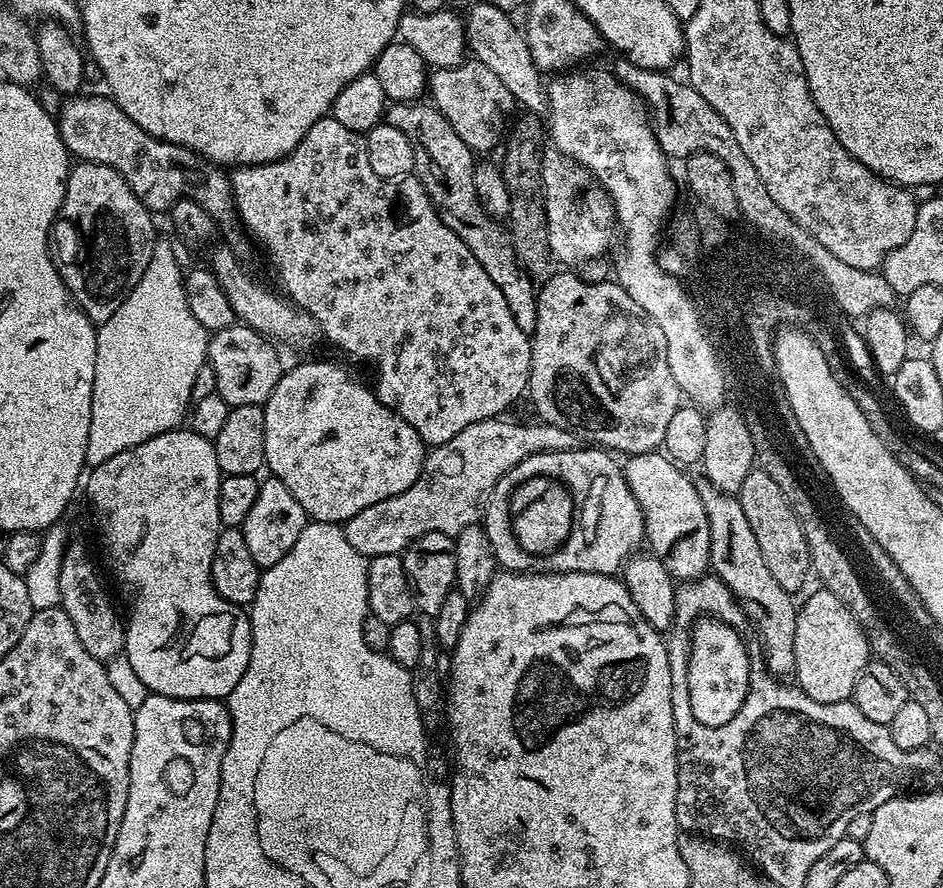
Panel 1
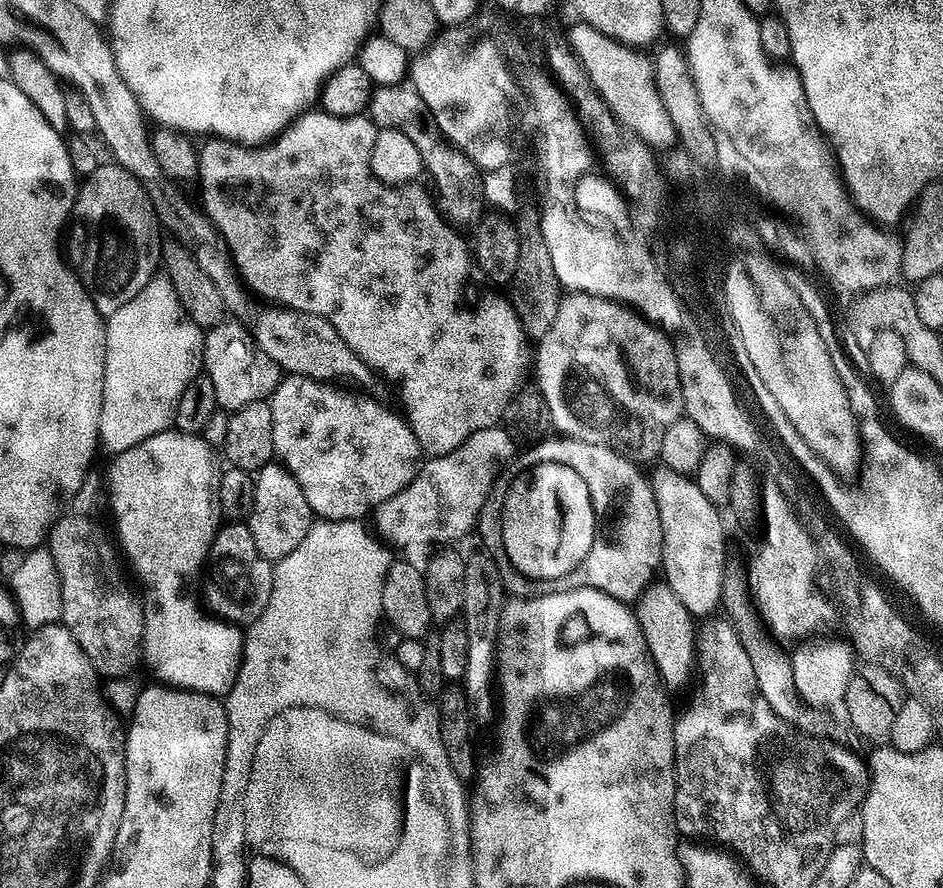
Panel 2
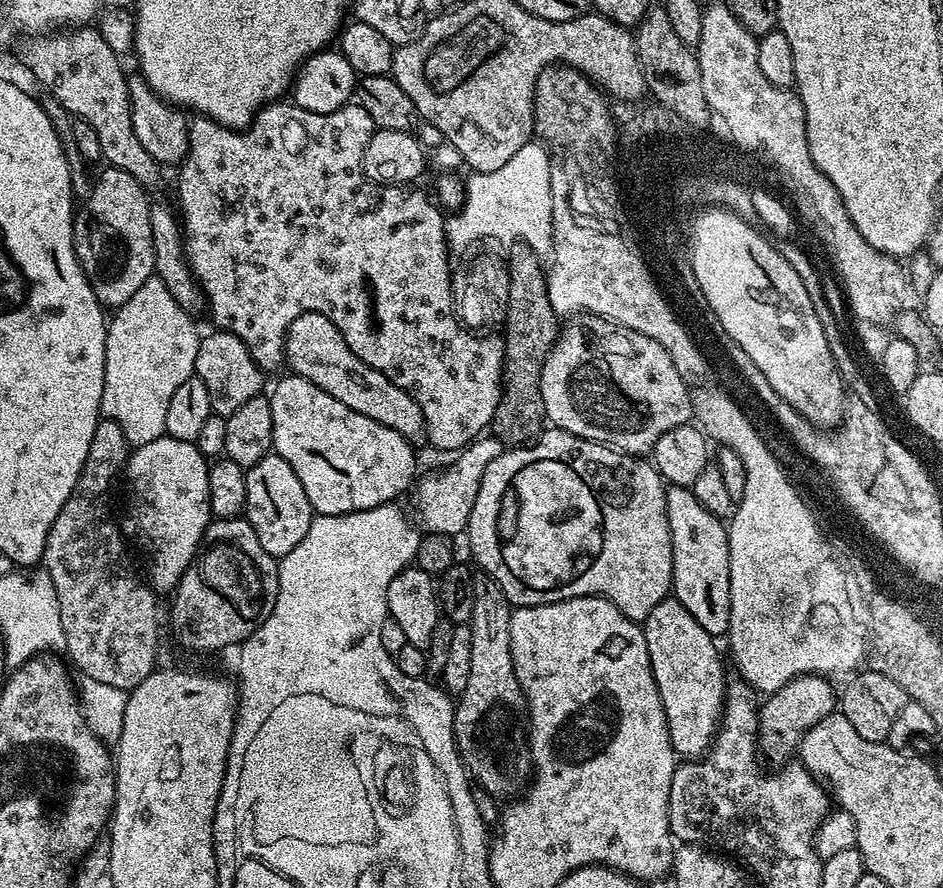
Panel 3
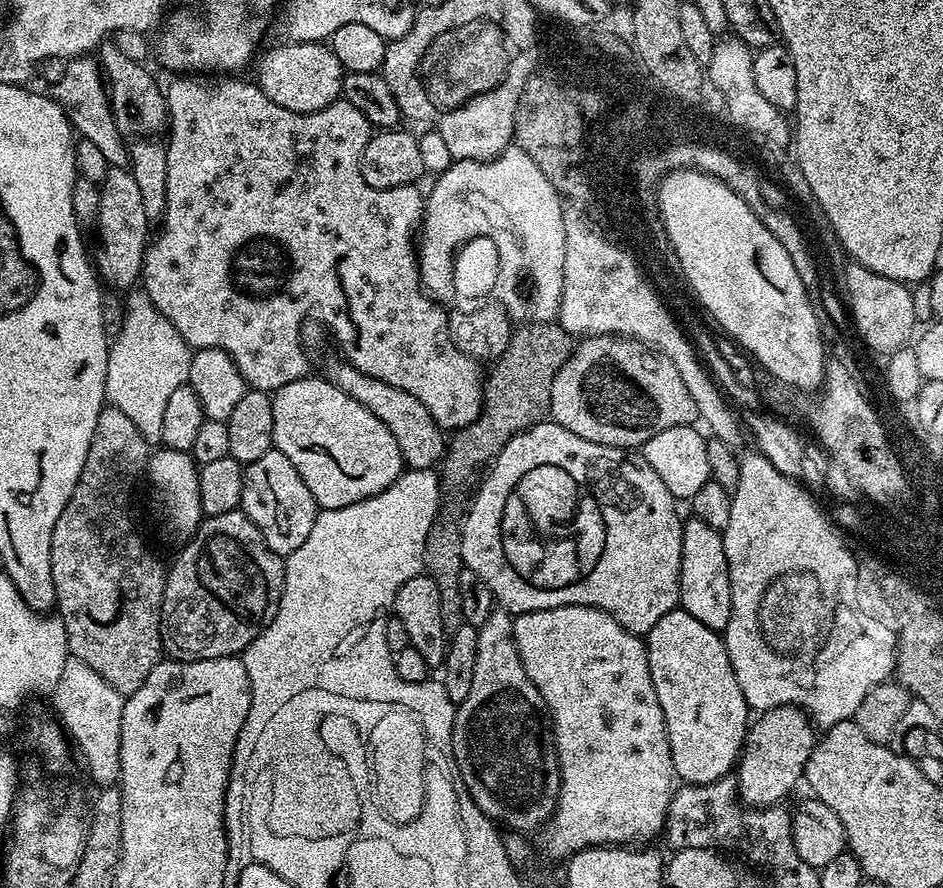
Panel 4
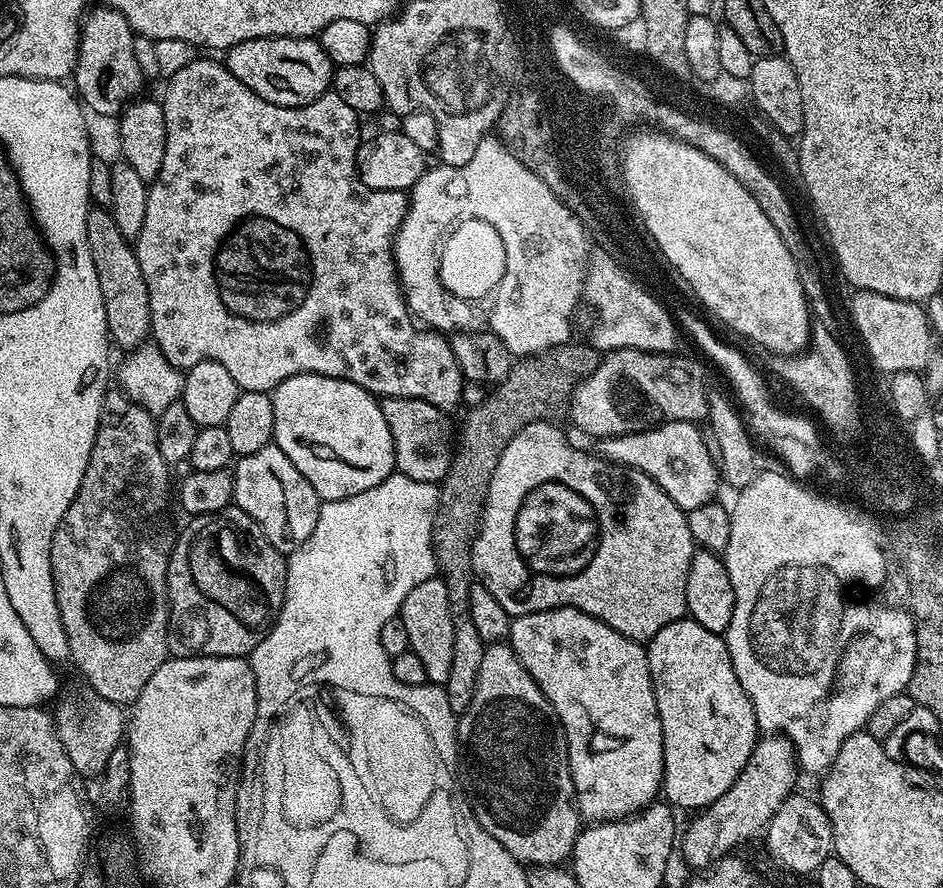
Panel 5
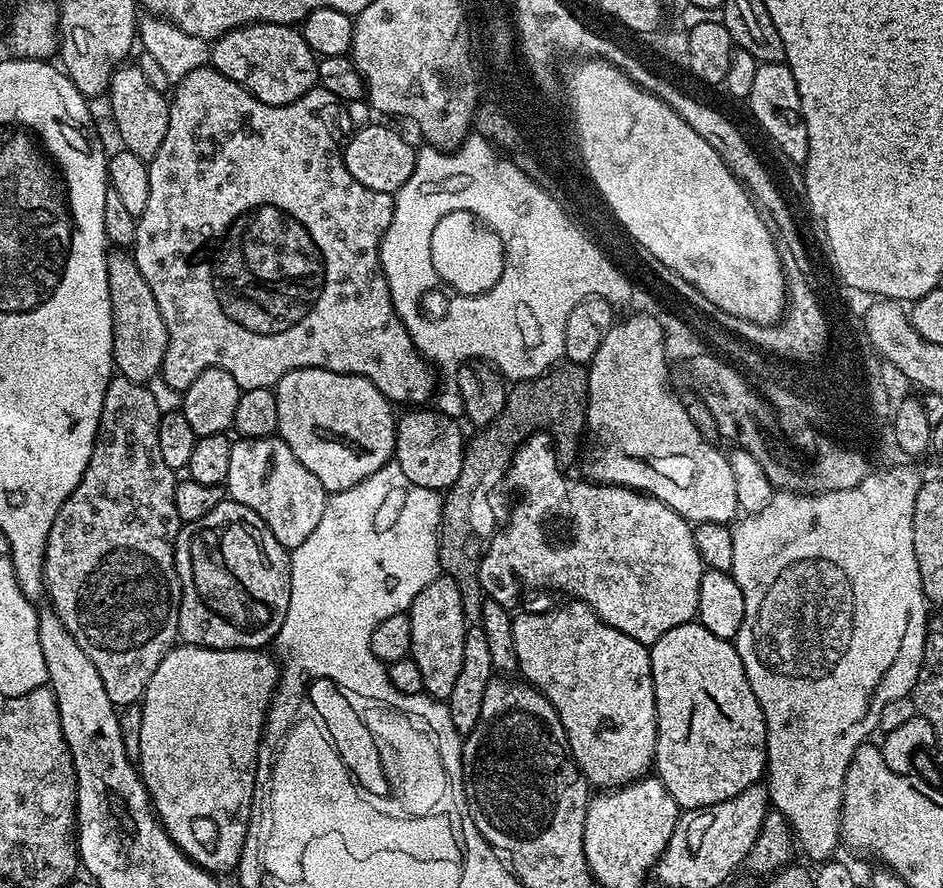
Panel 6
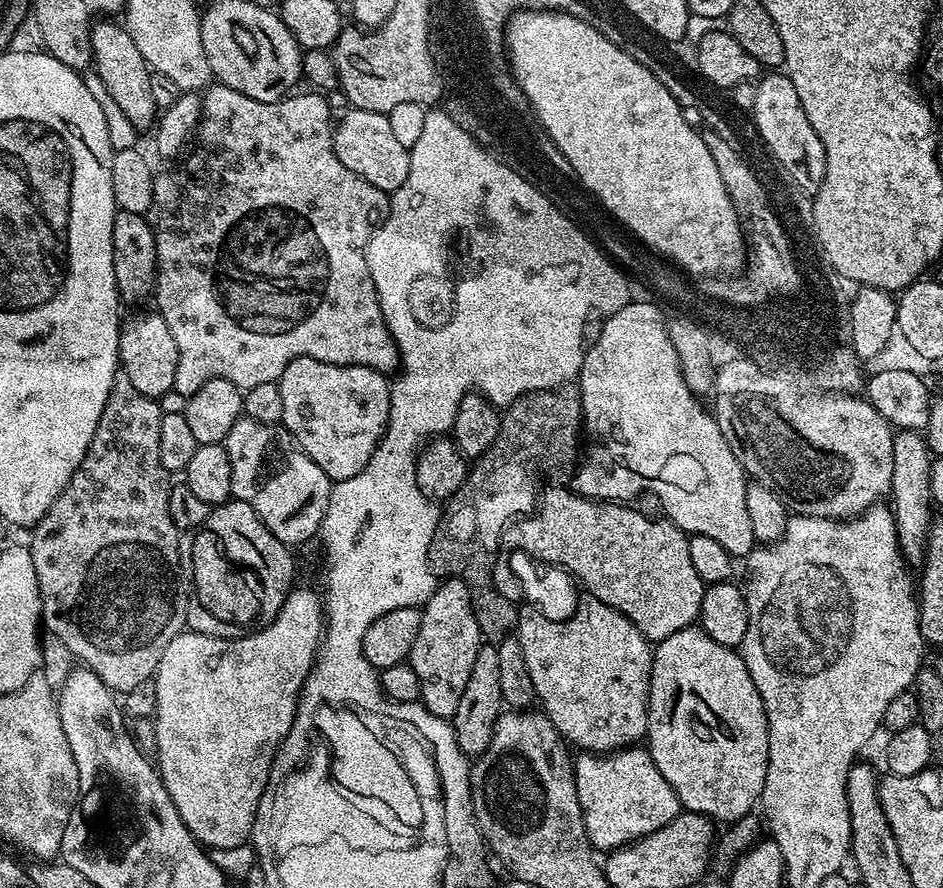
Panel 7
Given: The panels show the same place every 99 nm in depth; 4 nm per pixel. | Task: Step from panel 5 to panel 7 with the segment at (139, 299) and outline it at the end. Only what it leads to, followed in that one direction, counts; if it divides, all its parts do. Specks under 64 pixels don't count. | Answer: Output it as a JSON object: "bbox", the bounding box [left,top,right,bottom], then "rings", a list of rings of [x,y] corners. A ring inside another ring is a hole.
{"bbox":[119,310,178,400],"rings":[[[149,310],[123,321],[119,336],[119,367],[140,394],[158,400],[173,389],[178,364],[178,346],[165,319]]]}

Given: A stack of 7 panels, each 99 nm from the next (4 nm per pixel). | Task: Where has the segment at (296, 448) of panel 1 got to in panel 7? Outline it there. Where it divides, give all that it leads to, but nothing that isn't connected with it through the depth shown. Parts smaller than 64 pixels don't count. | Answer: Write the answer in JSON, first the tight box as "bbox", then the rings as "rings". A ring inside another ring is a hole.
{"bbox":[278,356,390,482],"rings":[[[302,356],[290,362],[278,381],[282,390],[282,424],[288,429],[302,451],[335,482],[354,478],[370,462],[370,454],[379,446],[388,429],[390,414],[390,380],[383,372],[376,372],[357,364],[327,364]]]}

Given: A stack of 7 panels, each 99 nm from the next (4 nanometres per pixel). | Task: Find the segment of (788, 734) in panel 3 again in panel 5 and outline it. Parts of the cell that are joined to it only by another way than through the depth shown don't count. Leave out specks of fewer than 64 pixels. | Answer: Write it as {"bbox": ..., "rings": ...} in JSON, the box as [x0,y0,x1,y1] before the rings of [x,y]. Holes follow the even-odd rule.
{"bbox":[683,734,796,870],"rings":[[[764,734],[757,739],[754,750],[742,766],[742,774],[734,778],[734,786],[722,794],[709,807],[697,811],[688,829],[683,829],[684,860],[692,870],[708,870],[714,862],[719,862],[735,850],[739,844],[752,840],[767,829],[774,810],[782,806],[787,796],[793,795],[796,784],[796,751],[786,737],[779,734]],[[713,860],[713,861],[712,861]]]}

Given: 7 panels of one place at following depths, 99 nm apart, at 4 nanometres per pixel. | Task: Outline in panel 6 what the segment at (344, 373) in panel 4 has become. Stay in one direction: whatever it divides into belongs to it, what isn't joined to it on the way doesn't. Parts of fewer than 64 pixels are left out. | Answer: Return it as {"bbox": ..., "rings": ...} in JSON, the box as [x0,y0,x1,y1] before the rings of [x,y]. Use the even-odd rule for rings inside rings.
{"bbox":[394,407,466,493],"rings":[[[423,407],[421,410],[408,410],[396,421],[396,451],[394,463],[402,466],[402,474],[414,486],[422,486],[427,491],[443,493],[452,488],[462,470],[466,436],[460,433],[458,425],[447,412]]]}

